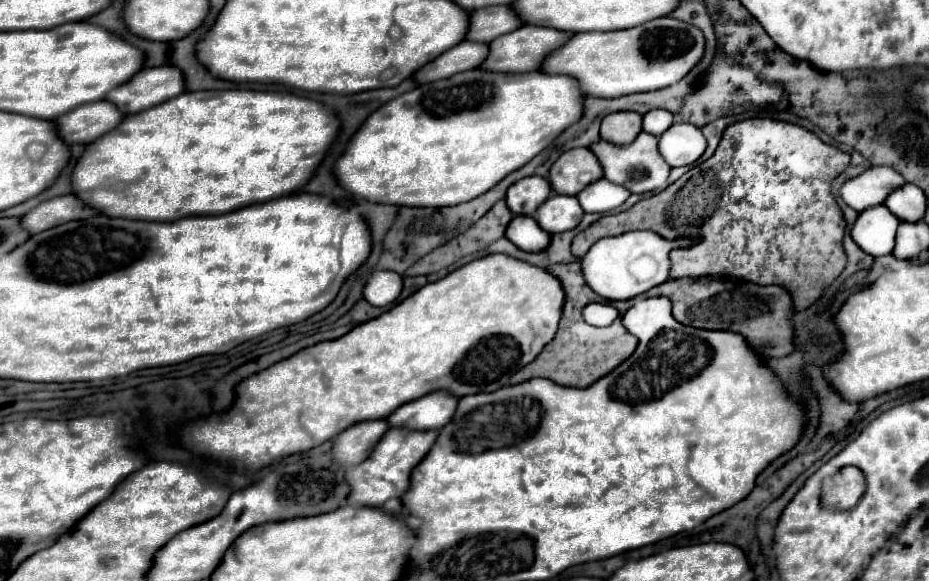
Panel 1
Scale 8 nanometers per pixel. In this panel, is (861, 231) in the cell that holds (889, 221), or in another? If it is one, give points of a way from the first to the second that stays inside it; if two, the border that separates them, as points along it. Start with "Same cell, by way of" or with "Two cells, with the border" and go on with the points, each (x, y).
Same cell, by way of (875, 230)

